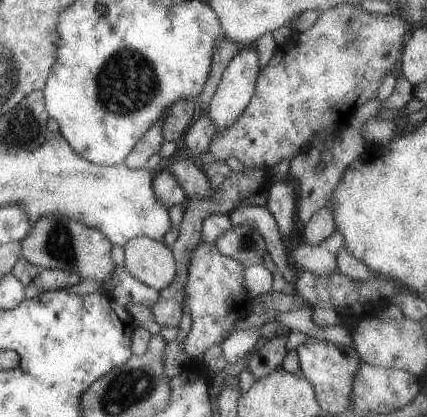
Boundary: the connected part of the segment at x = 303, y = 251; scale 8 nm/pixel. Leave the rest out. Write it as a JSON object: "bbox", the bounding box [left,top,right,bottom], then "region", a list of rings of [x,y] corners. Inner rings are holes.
{"bbox":[288,231,342,277],"region":[[[334,231],[326,240],[318,246],[310,246],[306,243],[290,248],[288,255],[291,263],[298,272],[308,271],[316,277],[329,277],[337,270],[337,256],[342,248],[342,233]]]}

